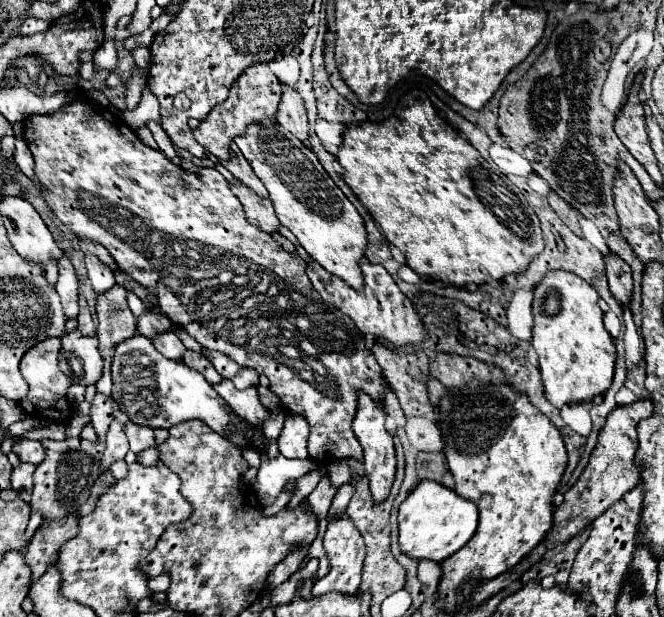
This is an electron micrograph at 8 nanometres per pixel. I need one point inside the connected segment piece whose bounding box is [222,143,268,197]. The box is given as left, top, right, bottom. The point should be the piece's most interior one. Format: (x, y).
(237, 165)

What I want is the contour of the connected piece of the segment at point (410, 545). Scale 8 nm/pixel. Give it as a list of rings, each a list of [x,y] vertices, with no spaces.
[[[420,481],[420,485],[404,499],[398,513],[400,549],[412,559],[430,559],[442,563],[462,549],[478,527],[478,507],[456,495],[452,489],[436,481]]]

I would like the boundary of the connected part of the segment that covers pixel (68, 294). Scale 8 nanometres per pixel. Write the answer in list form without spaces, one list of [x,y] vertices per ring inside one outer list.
[[[64,255],[64,259],[60,259],[60,275],[58,275],[56,291],[62,299],[66,317],[68,319],[76,317],[78,315],[78,279],[76,279],[76,271],[66,255]]]

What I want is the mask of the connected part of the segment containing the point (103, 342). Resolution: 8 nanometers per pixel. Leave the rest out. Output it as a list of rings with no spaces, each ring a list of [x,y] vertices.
[[[114,285],[106,295],[96,297],[96,315],[100,351],[112,349],[116,343],[130,339],[136,333],[136,317],[128,309],[126,289],[122,285]]]

